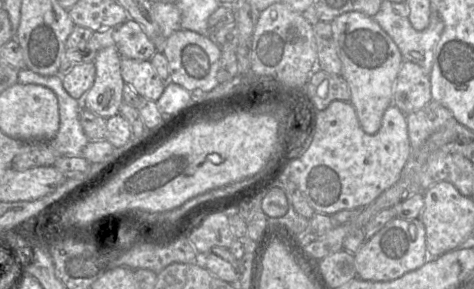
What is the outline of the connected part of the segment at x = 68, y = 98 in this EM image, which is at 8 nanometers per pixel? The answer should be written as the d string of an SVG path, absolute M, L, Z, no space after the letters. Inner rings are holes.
M24 68L18 72L18 82L38 84L51 89L57 96L60 116L60 127L53 140L54 147L63 156L80 156L90 141L85 134L79 117L81 101L73 98L64 88L62 75L45 76Z

